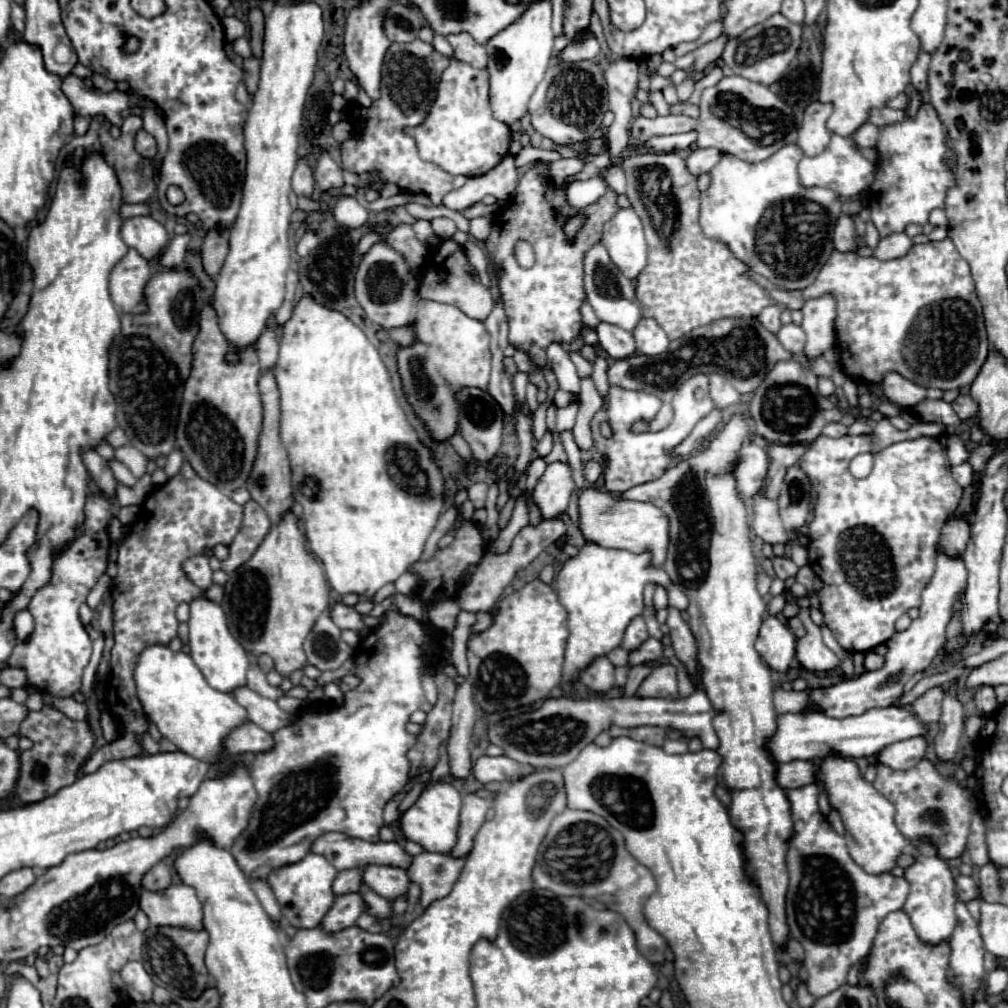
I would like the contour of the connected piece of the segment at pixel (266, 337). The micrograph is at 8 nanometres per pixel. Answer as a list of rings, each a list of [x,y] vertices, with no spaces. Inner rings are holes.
[[[266,329],[260,339],[258,339],[258,359],[260,359],[260,373],[270,371],[276,365],[276,357],[278,357],[278,339],[274,329]]]

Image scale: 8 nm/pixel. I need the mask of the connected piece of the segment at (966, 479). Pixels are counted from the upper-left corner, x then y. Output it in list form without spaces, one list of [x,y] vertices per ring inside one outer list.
[[[962,463],[962,465],[958,465],[958,467],[952,467],[952,475],[954,475],[954,479],[956,479],[956,483],[958,483],[960,487],[970,485],[970,481],[972,481],[972,477],[974,477],[970,465],[966,465],[966,463]]]

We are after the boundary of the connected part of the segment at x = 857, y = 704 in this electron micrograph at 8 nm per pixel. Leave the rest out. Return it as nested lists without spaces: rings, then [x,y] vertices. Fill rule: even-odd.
[[[938,551],[936,555],[936,573],[932,577],[932,581],[928,583],[928,587],[922,591],[922,605],[920,605],[920,617],[912,621],[912,625],[902,631],[902,633],[894,633],[894,637],[890,637],[888,645],[888,653],[884,655],[886,665],[878,671],[870,671],[860,675],[856,681],[840,681],[836,685],[830,687],[818,687],[818,689],[810,689],[808,691],[808,701],[810,705],[802,711],[802,713],[822,713],[828,717],[836,717],[836,719],[844,719],[844,717],[852,717],[852,715],[862,715],[866,709],[872,707],[886,707],[892,705],[902,689],[904,683],[918,671],[924,671],[932,665],[932,661],[936,659],[936,655],[940,653],[942,645],[946,643],[946,627],[954,617],[954,601],[958,595],[962,595],[966,591],[966,565],[962,557],[950,557],[944,551]]]

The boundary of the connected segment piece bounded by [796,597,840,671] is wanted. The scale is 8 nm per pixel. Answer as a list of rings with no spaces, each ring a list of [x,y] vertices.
[[[804,597],[800,603],[800,621],[806,627],[806,635],[796,641],[796,659],[808,669],[808,671],[830,671],[840,665],[840,659],[824,645],[822,631],[818,625],[812,623],[808,609],[810,601]]]

